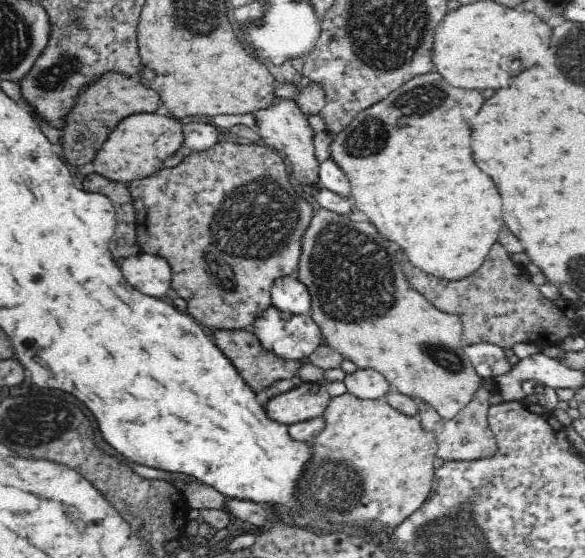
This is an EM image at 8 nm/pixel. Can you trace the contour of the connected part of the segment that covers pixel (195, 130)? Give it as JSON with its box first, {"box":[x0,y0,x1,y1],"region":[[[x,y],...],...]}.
{"box":[164,123,220,167],"region":[[[187,123],[183,125],[183,135],[185,143],[181,151],[177,151],[173,156],[168,157],[164,162],[164,167],[174,167],[181,162],[183,157],[195,153],[195,151],[205,151],[213,147],[220,139],[220,132],[213,125],[203,125],[203,123]]]}

